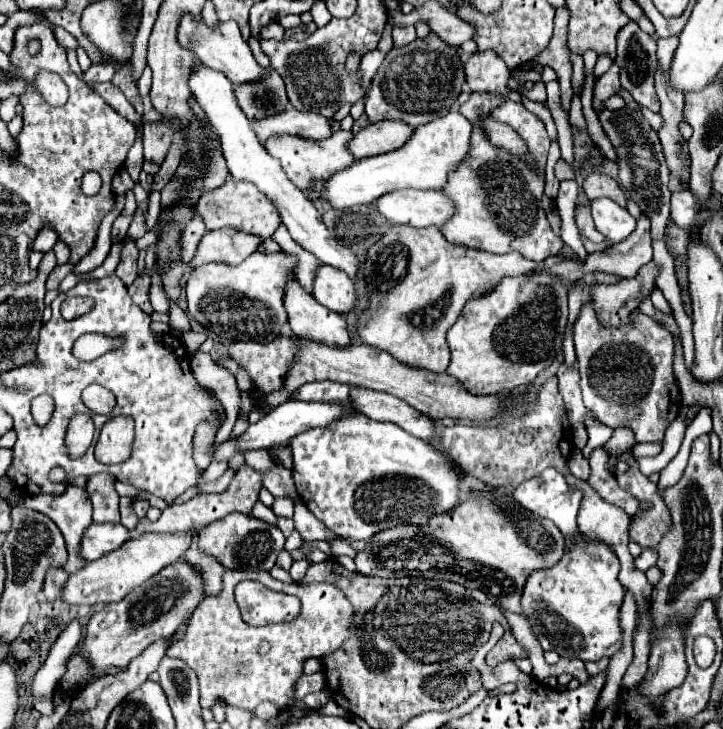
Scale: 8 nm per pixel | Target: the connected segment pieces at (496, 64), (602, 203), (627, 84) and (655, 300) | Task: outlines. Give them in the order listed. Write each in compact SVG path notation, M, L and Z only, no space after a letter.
M484 50L468 56L464 68L466 68L468 86L472 92L478 92L478 94L486 92L496 96L506 96L512 92L508 88L510 70L494 50Z
M596 198L592 200L590 208L592 208L592 218L596 222L596 228L612 244L626 240L636 228L636 218L610 198Z
M630 20L626 26L622 26L622 30L618 32L618 48L616 48L616 58L614 62L620 66L620 82L622 88L628 90L628 94L642 106L650 108L652 112L660 112L660 102L654 90L654 70L656 70L656 42L638 28L638 24L634 20Z
M656 286L650 296L654 307L663 313L673 317L672 309L666 299L664 298L660 289Z

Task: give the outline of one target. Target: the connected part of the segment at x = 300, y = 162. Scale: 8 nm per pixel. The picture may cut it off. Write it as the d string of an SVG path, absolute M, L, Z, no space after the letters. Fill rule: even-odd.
M336 130L330 138L324 138L324 140L310 140L310 138L282 134L282 136L268 138L264 148L282 162L282 170L286 172L290 182L302 192L306 192L312 186L312 182L328 178L330 174L334 174L334 170L344 170L346 166L350 166L350 162L354 162L354 156L348 154L346 150L346 142L350 138L352 138L352 132L346 132L346 130Z

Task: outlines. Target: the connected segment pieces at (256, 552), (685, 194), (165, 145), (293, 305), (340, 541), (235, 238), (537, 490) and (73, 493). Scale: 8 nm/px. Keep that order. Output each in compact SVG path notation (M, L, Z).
M230 512L226 518L214 520L200 530L200 548L216 556L220 564L230 570L270 570L276 564L276 556L284 548L284 542L286 538L278 526L242 512Z
M672 190L672 198L670 198L670 212L672 212L672 220L678 226L686 226L692 232L692 226L698 222L698 204L694 200L694 196L690 194L690 190Z
M162 122L144 124L144 160L162 164L168 148L170 148L170 126L162 126Z
M296 278L288 280L284 292L284 308L288 312L288 324L296 336L326 342L328 346L348 346L350 332L346 320L318 304L310 292L306 292Z
M332 536L330 540L328 540L328 544L330 544L330 552L332 552L332 556L350 556L350 558L354 558L354 548L342 538L342 536Z
M240 230L206 232L196 248L194 258L190 260L190 266L196 268L208 262L220 262L228 266L240 264L244 258L256 252L258 242L262 242L262 238L254 238L252 234L242 234Z
M544 470L538 478L532 478L530 482L522 482L522 486L518 486L512 494L520 506L526 506L528 510L536 512L538 516L552 520L566 538L572 538L576 534L576 530L578 530L576 514L578 514L584 494L582 494L582 490L572 488L566 482L566 478L562 478L562 474L558 474L556 470Z
M68 486L60 496L26 496L26 508L48 514L48 518L56 522L68 546L68 562L64 570L68 574L80 570L84 560L74 558L74 550L78 548L78 538L82 536L82 530L86 530L86 526L90 526L92 522L92 502L86 488Z

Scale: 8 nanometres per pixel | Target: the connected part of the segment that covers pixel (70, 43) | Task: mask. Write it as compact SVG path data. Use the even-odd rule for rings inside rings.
M50 24L50 28L54 30L54 36L56 36L58 44L60 44L64 50L76 50L76 48L78 48L78 42L76 42L76 38L74 38L70 32L66 32L62 26Z

